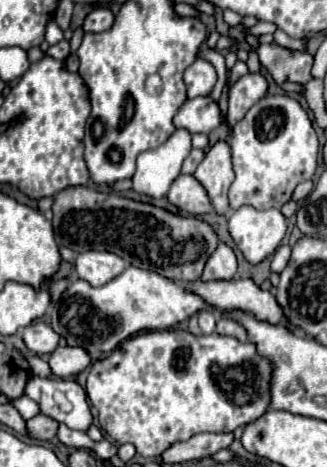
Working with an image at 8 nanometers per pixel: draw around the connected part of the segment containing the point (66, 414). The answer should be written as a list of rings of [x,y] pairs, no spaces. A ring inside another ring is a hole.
[[[31,376],[25,384],[23,394],[35,400],[45,416],[57,422],[65,422],[69,428],[85,432],[93,422],[87,394],[73,380]]]

